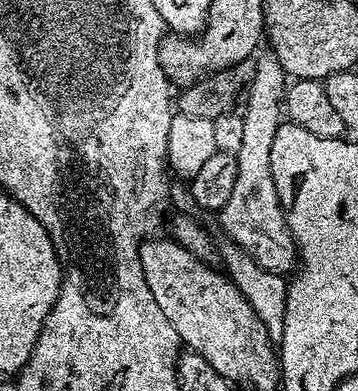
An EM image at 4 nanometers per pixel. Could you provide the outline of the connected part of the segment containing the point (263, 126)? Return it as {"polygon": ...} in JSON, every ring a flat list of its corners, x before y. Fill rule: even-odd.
{"polygon":[[271,51,261,52,255,58,252,84,248,86,242,101,242,143,235,153,238,179,234,179,234,191,230,191,230,199,226,199,218,211,227,240,249,253,269,273,281,275,291,274,298,265,296,241,292,238,280,206,278,191,274,187,274,171,270,171,270,146,282,123,285,105,286,74,282,63,278,63]]}

